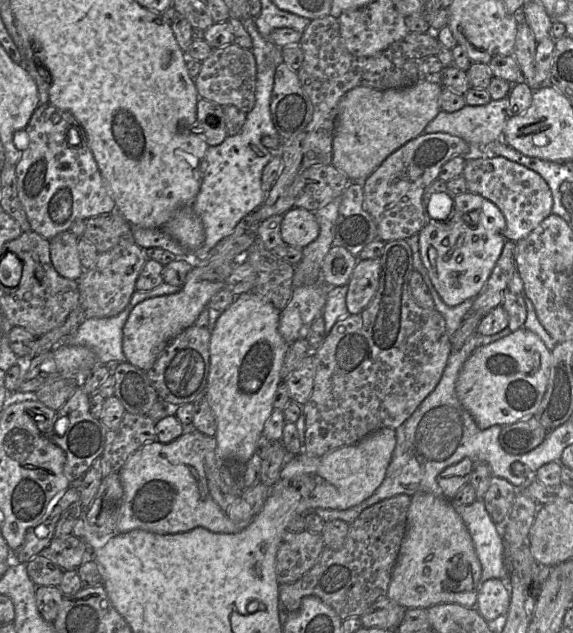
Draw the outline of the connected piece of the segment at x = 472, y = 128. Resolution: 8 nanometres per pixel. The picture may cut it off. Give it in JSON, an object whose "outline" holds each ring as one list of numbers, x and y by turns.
{"outline":[[508,95,486,105,465,105,458,111,440,111,423,133,444,132,466,141,473,152,484,152,490,144,501,140,508,118]]}

